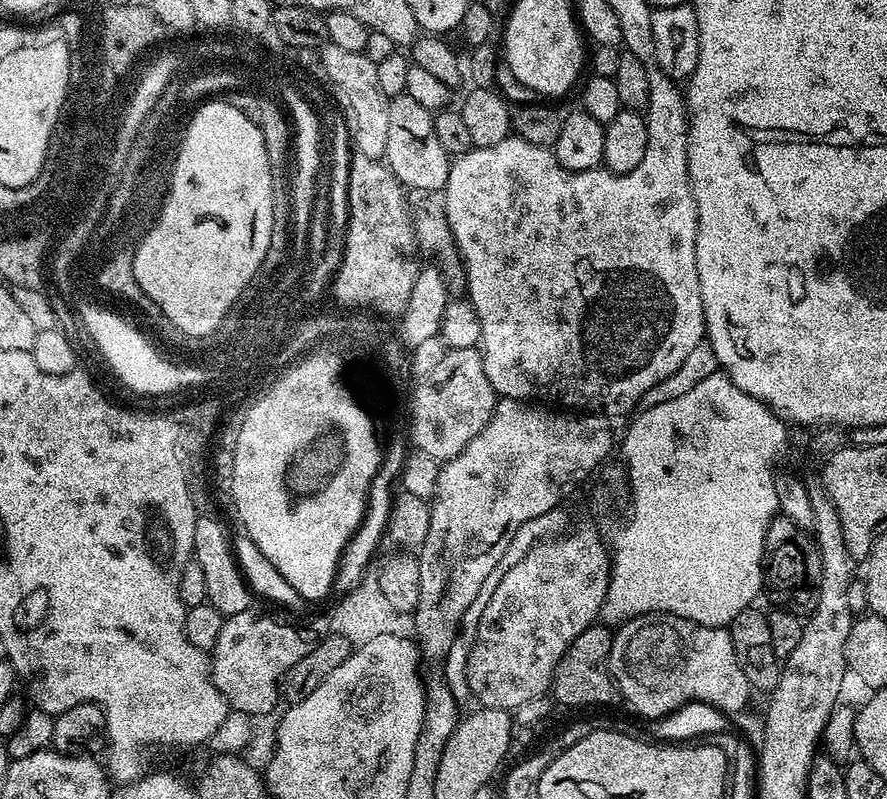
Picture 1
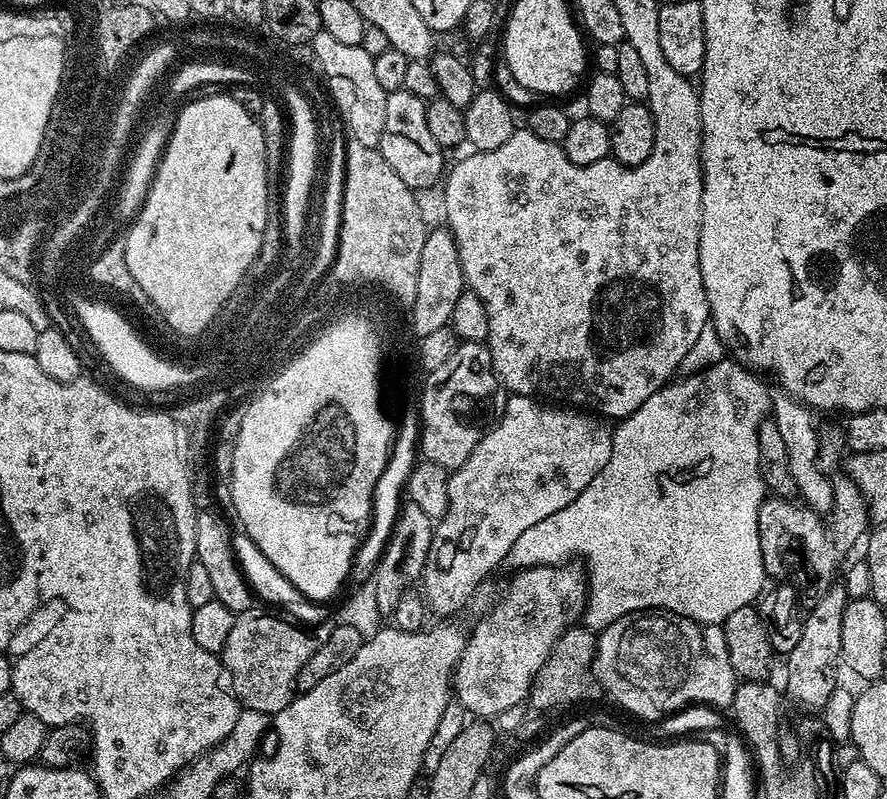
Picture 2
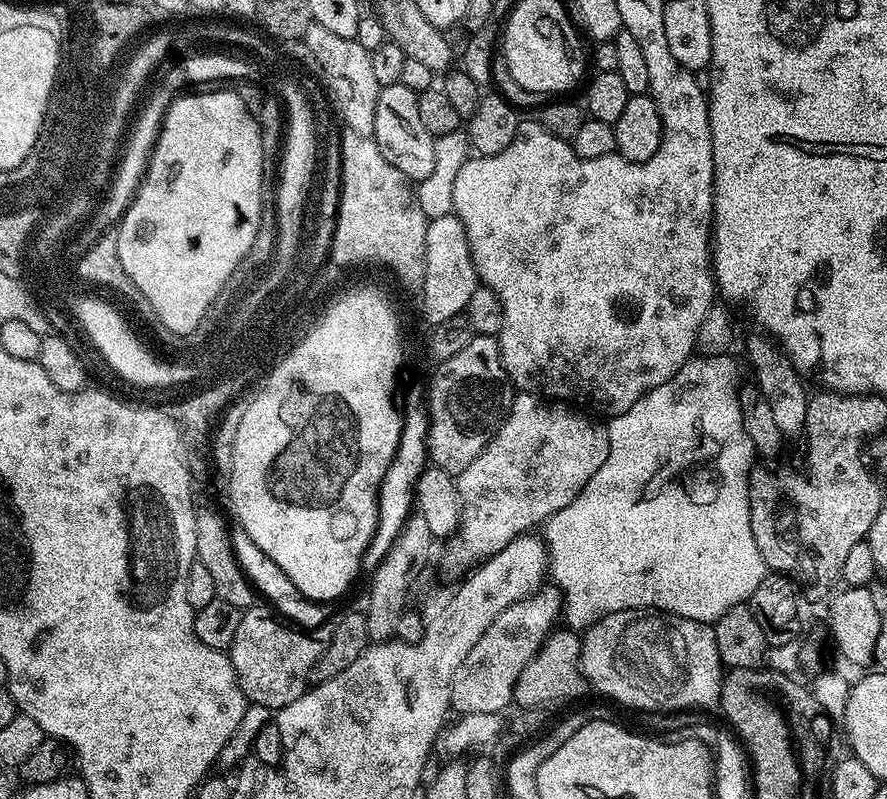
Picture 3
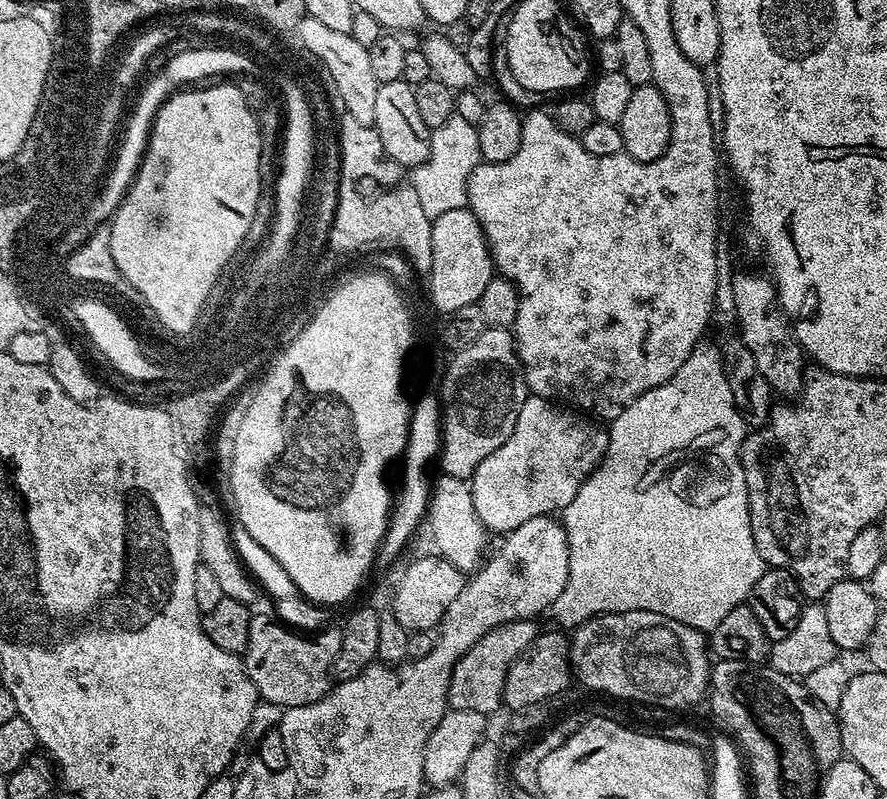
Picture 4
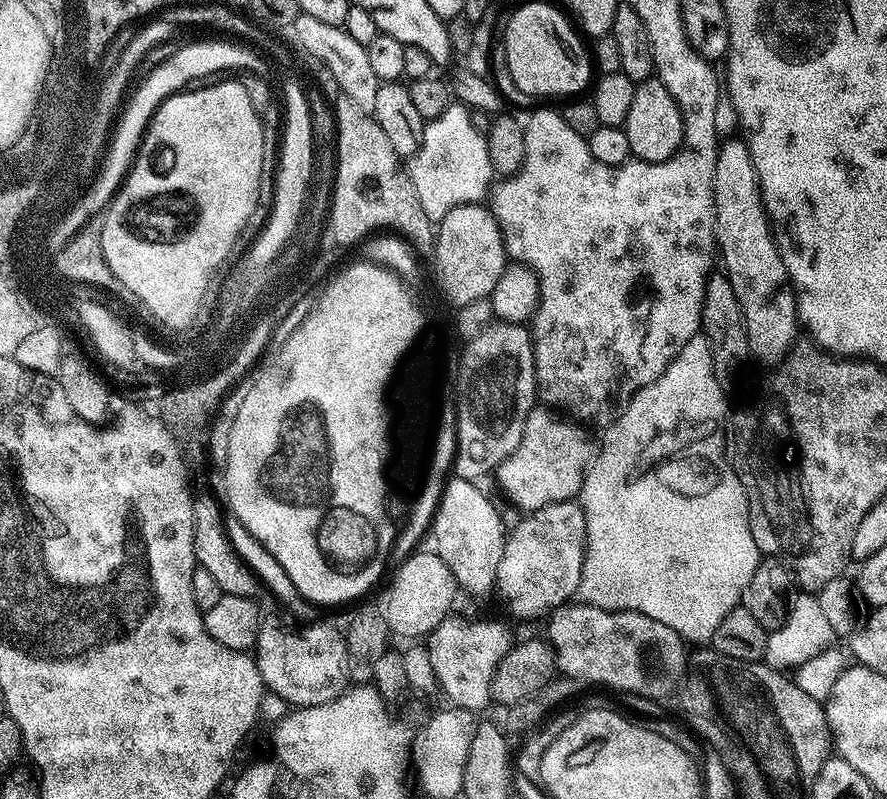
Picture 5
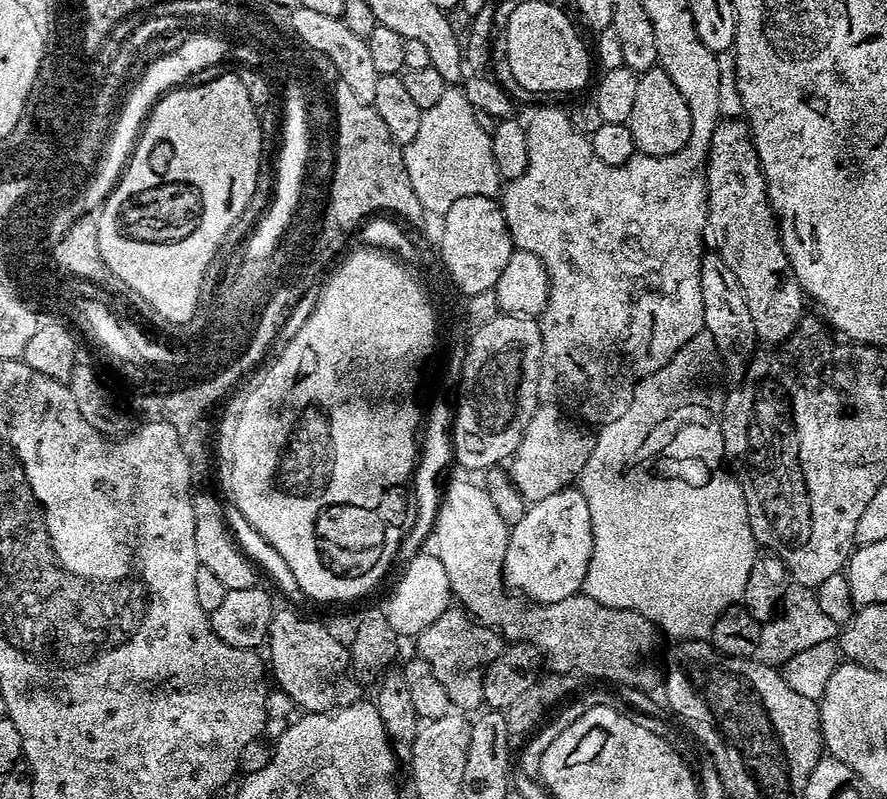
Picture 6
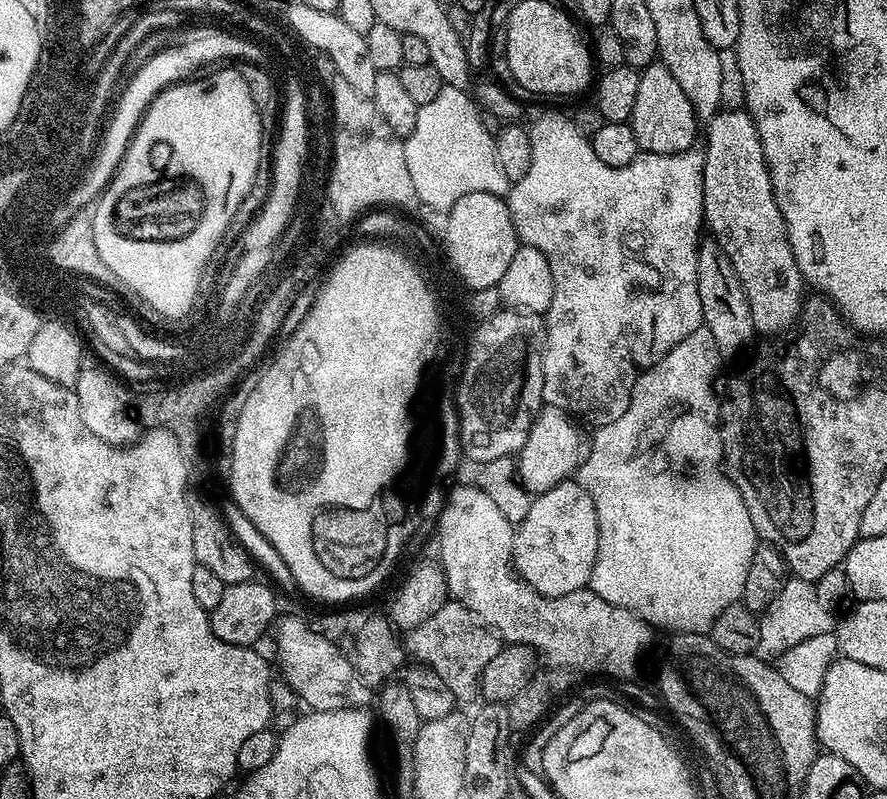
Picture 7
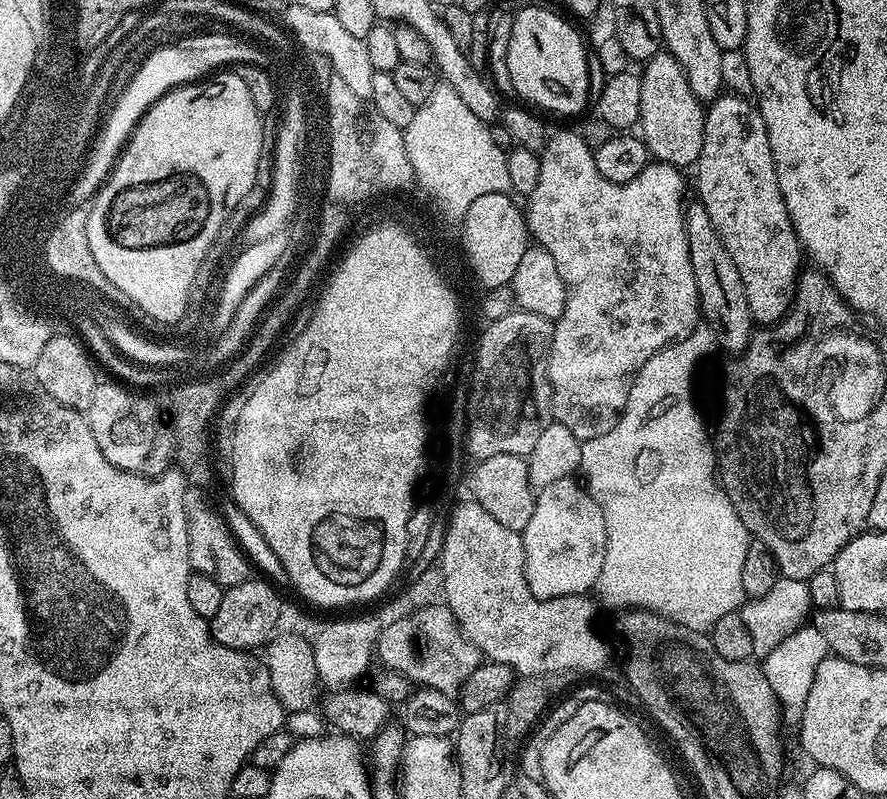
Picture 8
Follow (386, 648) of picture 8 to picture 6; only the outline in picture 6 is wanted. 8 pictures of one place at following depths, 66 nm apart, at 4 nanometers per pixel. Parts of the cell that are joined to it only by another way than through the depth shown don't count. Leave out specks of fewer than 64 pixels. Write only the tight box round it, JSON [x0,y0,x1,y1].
[416,606,504,712]

